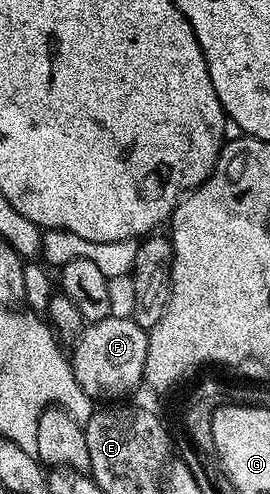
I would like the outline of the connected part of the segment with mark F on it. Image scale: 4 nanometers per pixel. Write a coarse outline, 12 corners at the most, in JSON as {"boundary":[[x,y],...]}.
{"boundary":[[109,316],[71,351],[76,383],[120,400],[144,380],[146,328]]}

